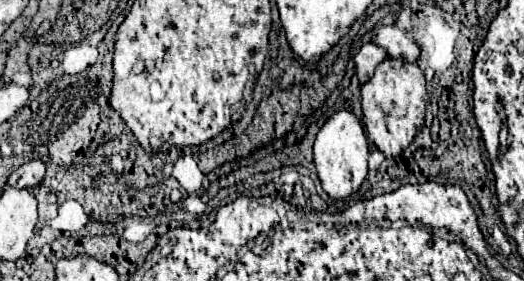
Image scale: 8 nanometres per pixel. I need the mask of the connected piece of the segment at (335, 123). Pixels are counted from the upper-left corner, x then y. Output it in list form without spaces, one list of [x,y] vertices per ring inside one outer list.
[[[349,110],[335,112],[321,126],[313,144],[313,162],[315,162],[317,176],[323,184],[323,190],[335,200],[347,198],[349,194],[357,192],[367,174],[367,156],[369,156],[369,144],[361,120]]]

